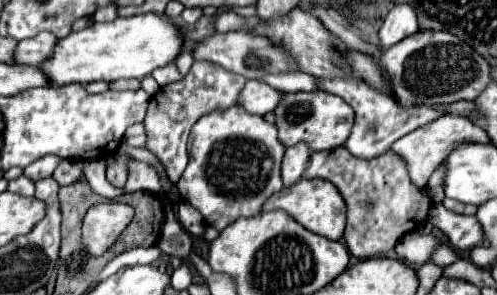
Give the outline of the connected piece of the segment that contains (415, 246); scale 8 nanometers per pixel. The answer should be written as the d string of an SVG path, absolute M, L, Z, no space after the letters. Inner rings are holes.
M407 234L395 246L395 254L401 262L409 266L421 266L421 264L431 262L431 256L437 246L439 246L439 240L431 234L429 236L427 234L413 234L413 236Z

